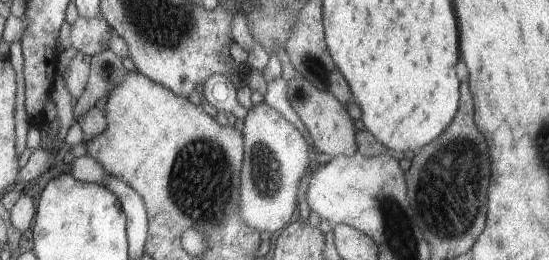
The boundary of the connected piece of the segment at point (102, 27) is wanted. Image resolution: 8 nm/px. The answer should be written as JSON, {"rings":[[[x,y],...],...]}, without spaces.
{"rings":[[[78,16],[70,26],[68,46],[73,46],[77,52],[92,57],[107,49],[111,35],[110,26],[101,16],[90,19]]]}

